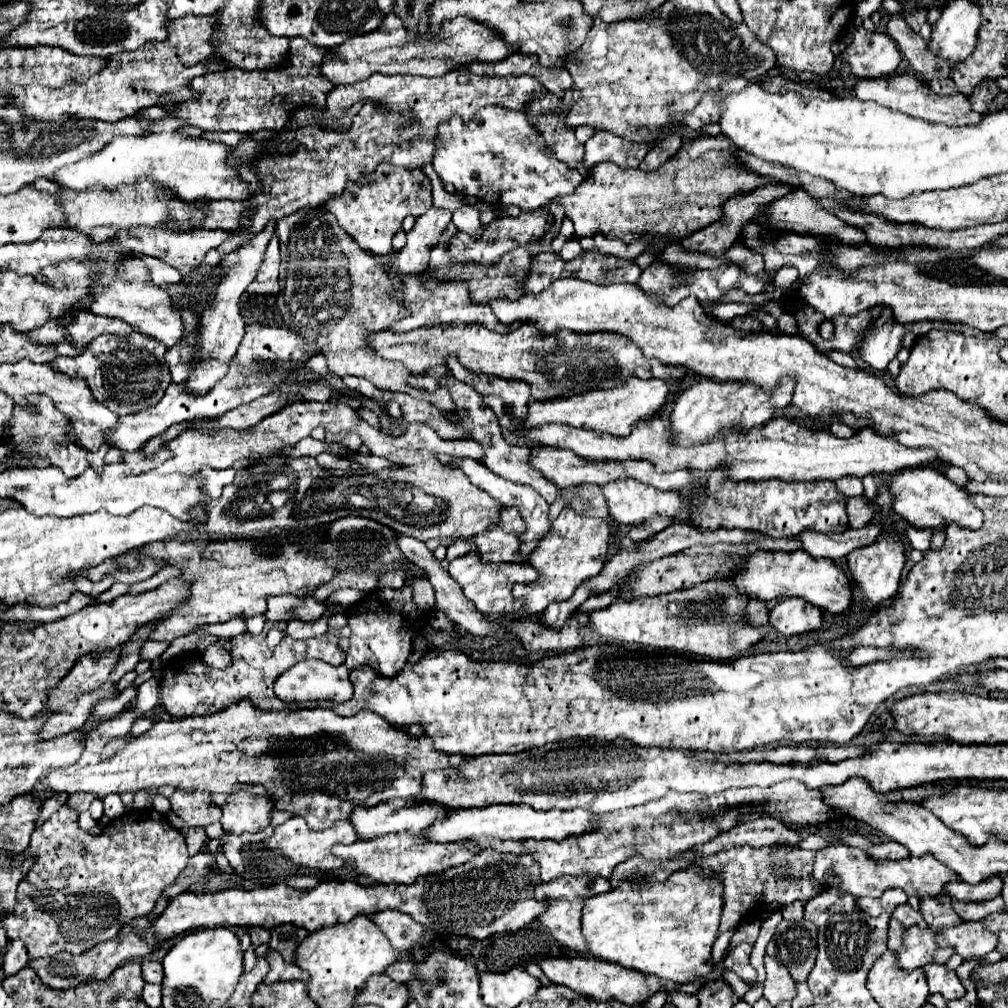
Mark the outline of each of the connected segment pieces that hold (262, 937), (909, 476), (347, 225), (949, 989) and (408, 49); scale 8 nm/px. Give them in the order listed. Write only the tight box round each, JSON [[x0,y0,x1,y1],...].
[[251,927,269,947],[889,467,983,531],[329,163,431,255],[925,963,965,999],[321,15,511,85]]

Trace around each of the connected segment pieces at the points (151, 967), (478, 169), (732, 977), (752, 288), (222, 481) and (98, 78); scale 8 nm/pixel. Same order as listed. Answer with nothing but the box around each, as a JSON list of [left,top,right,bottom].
[[143,961,163,983],[433,105,583,211],[722,970,750,999],[737,273,771,295],[203,467,237,499],[7,17,221,123]]

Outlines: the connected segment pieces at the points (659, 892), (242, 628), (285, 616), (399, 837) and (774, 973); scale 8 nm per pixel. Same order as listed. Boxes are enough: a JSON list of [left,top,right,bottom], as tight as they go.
[[581,867,721,983],[196,617,246,638],[267,595,325,621],[337,833,481,883],[763,955,795,1005]]

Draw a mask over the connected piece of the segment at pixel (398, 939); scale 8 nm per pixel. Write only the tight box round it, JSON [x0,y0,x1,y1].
[369,909,423,951]

